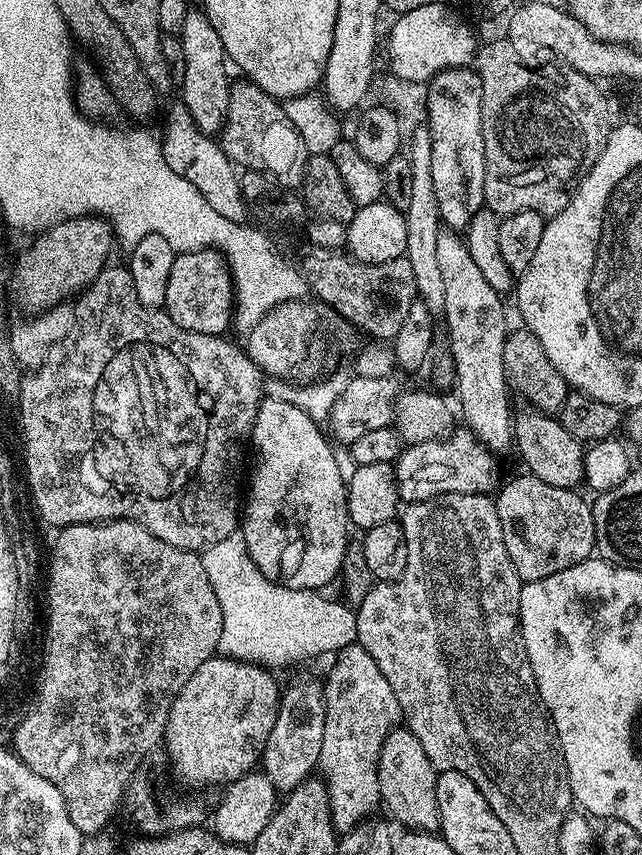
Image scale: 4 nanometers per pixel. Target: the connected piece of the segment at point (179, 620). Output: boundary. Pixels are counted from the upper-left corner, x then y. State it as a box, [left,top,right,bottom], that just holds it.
[17,520,222,837]

